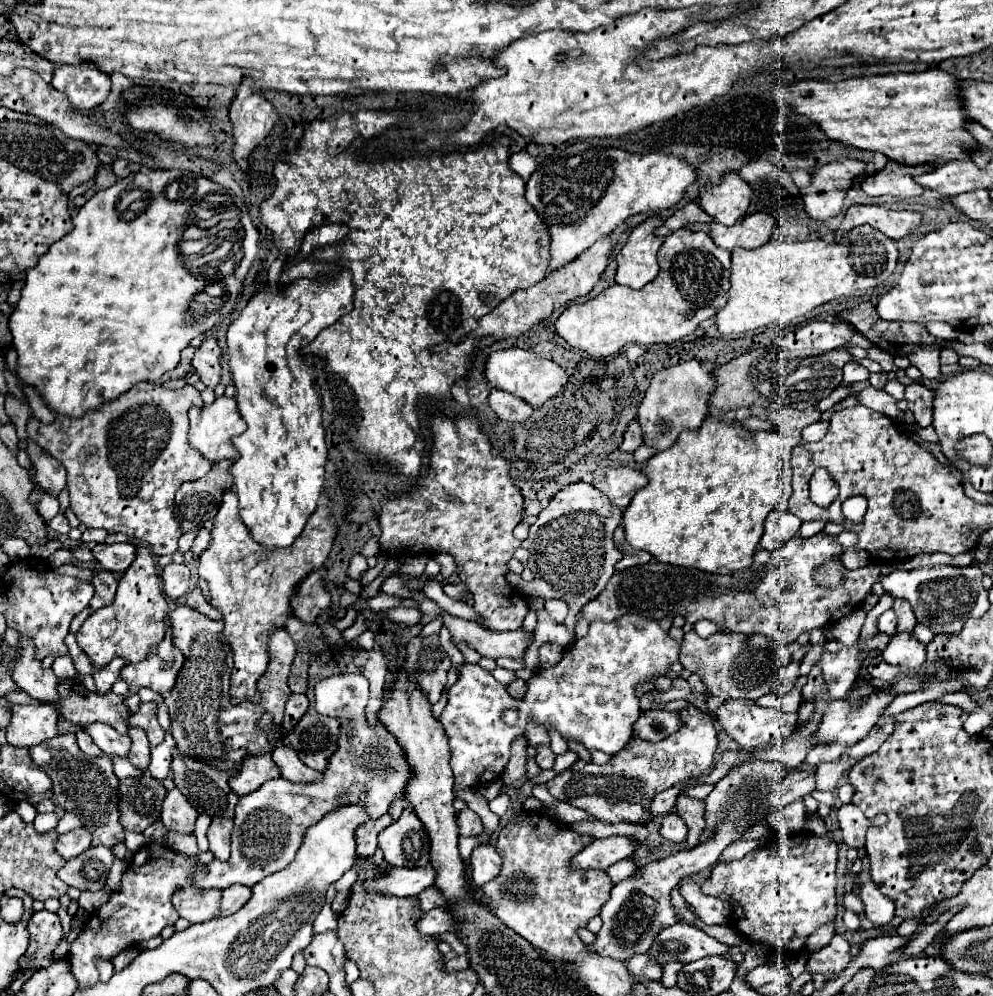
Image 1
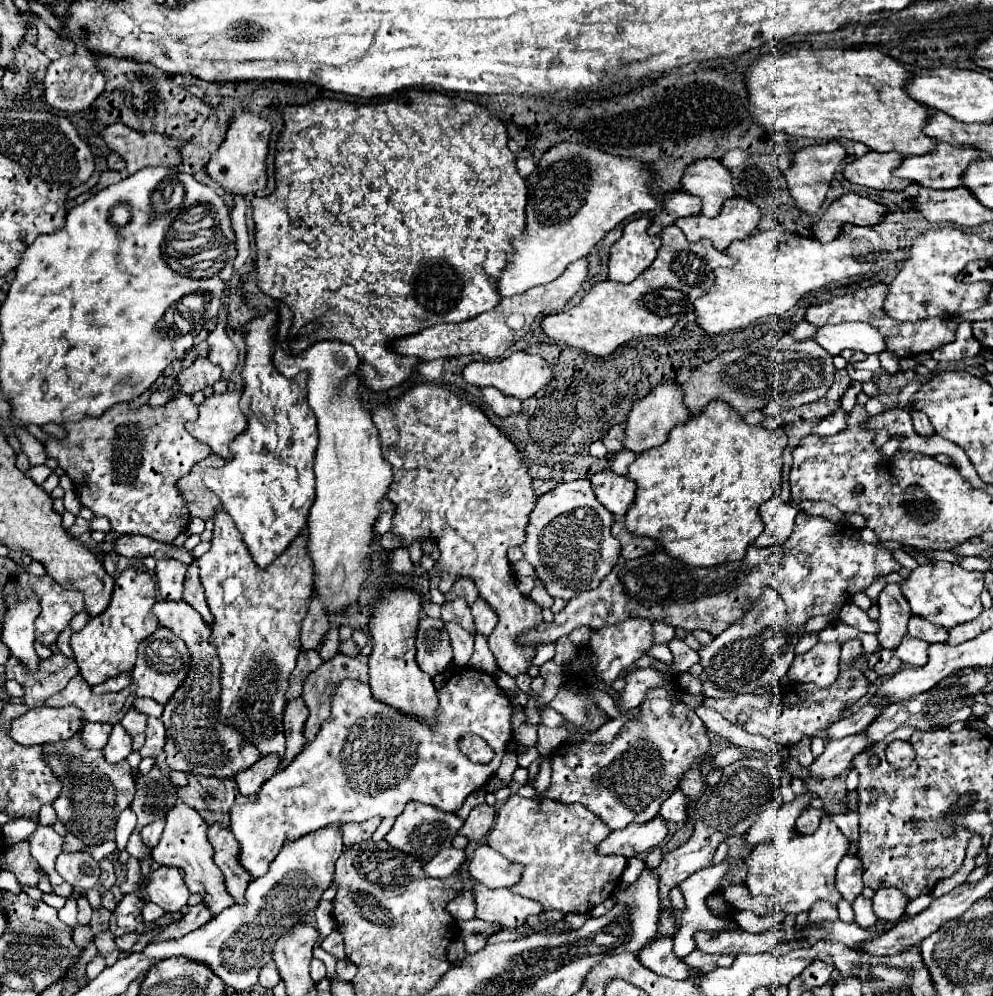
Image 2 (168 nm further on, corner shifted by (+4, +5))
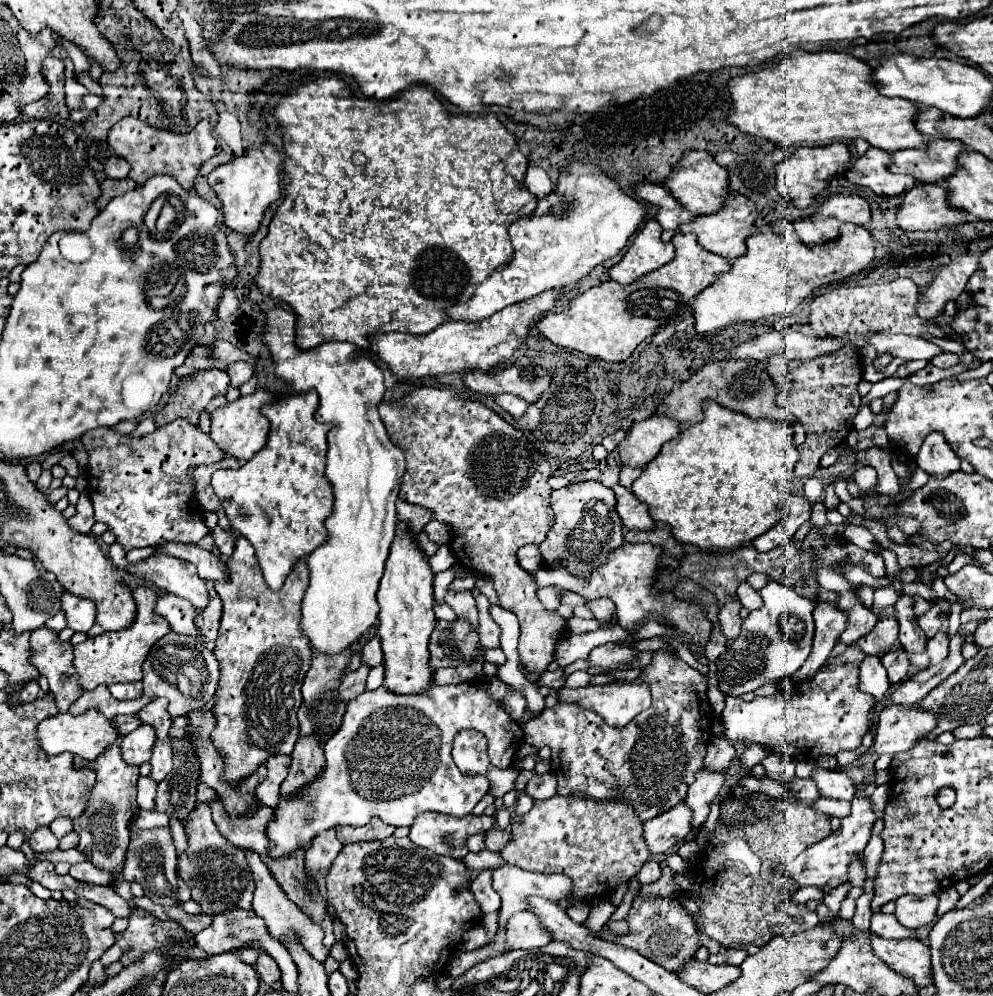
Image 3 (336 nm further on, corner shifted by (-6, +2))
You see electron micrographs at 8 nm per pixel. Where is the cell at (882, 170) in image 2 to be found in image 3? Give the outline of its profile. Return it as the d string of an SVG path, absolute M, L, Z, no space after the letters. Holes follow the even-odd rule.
M871 146L861 158L857 158L857 162L851 168L847 168L845 176L853 184L871 188L875 194L899 196L911 190L915 186L915 180L911 176L893 174L889 170L889 164L891 164L891 154Z

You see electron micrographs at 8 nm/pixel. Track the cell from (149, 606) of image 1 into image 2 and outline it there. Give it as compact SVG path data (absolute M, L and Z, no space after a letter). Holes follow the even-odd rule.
M125 569L115 581L113 599L111 605L105 609L105 613L89 619L83 631L73 633L71 649L79 665L79 673L89 685L97 685L115 675L129 673L133 669L137 657L137 645L151 633L155 633L159 627L159 621L157 617L153 617L151 611L151 607L157 601L155 589L157 589L155 581L147 571Z

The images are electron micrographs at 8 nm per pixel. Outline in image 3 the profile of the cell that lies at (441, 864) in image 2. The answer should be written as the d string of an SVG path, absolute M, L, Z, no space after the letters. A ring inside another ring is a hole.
M481 850L481 852L469 852L463 860L461 860L469 870L487 870L487 868L497 868L499 864L503 864L499 852L491 852L491 850Z

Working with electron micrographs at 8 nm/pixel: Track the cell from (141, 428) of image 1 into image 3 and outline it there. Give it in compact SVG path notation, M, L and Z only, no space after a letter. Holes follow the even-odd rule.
M173 420L165 426L155 428L155 432L131 438L127 434L119 434L113 428L93 428L81 436L83 448L89 454L89 466L85 468L87 478L87 496L95 508L95 520L105 522L109 530L117 536L117 542L125 548L145 548L155 546L161 542L183 542L183 544L197 544L209 528L203 522L203 510L195 500L195 490L189 478L189 470L199 464L211 464L223 460L223 450L209 440L197 424L187 420Z

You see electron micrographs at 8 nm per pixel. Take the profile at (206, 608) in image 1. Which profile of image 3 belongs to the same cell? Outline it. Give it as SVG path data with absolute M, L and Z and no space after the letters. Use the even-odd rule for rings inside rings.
M207 582L209 588L209 604L207 608L199 610L199 628L203 634L203 640L207 646L213 646L217 634L219 634L219 622L221 622L221 598L217 596L213 582Z

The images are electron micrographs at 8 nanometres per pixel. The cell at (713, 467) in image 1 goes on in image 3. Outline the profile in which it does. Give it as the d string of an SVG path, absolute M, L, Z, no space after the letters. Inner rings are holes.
M707 400L705 402L705 418L703 418L703 422L685 428L679 438L669 440L661 448L661 452L643 468L643 474L633 482L631 490L633 490L633 494L641 502L645 502L649 506L649 512L651 512L651 516L653 516L655 522L663 522L663 524L669 524L673 528L673 536L679 542L683 542L683 544L695 544L697 548L701 548L705 552L711 552L711 554L729 554L729 552L741 548L745 542L753 542L757 536L765 534L781 518L781 514L777 512L775 504L779 502L779 490L787 488L789 480L793 480L793 468L795 468L797 460L799 460L799 450L797 450L797 446L793 442L793 428L791 428L791 424L777 422L777 420L765 420L765 418L763 420L751 420L745 414L733 412L733 410L729 410L729 408L725 408L725 406L717 404L717 402L709 402Z

